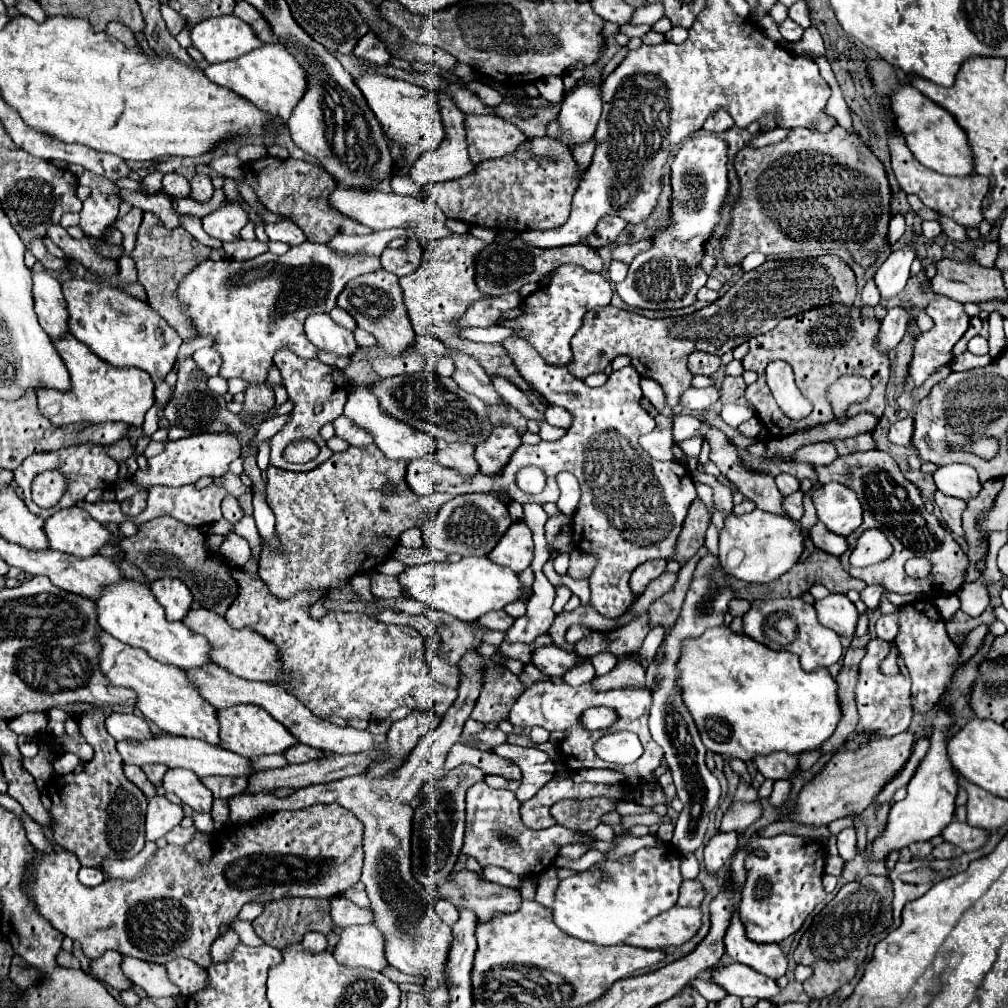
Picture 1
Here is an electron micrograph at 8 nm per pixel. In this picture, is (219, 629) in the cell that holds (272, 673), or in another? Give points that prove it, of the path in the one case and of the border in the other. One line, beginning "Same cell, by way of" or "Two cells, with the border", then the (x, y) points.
Same cell, by way of (253, 644)

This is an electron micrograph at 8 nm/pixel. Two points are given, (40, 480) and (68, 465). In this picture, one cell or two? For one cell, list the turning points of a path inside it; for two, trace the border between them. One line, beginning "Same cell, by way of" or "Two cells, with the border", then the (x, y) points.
Two cells, with the border (60, 501), (67, 492), (68, 483), (64, 474), (59, 470), (40, 472), (34, 478), (31, 485)

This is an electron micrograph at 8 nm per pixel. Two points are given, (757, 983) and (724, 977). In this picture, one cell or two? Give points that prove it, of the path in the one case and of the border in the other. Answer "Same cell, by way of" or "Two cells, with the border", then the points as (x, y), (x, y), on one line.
Same cell, by way of (741, 983)

